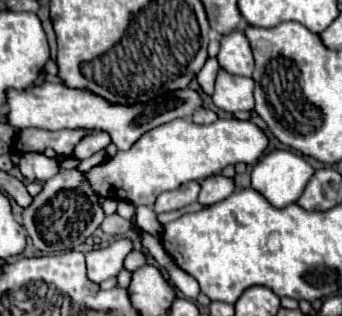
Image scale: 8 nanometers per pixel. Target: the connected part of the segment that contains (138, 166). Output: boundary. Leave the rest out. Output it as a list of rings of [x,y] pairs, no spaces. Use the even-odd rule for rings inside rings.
[[[175,119],[147,131],[129,151],[117,151],[113,159],[93,167],[85,175],[101,197],[153,207],[163,191],[177,189],[187,181],[201,181],[217,175],[227,165],[255,165],[267,147],[267,135],[251,121],[217,119],[211,125],[197,125],[187,119]]]

